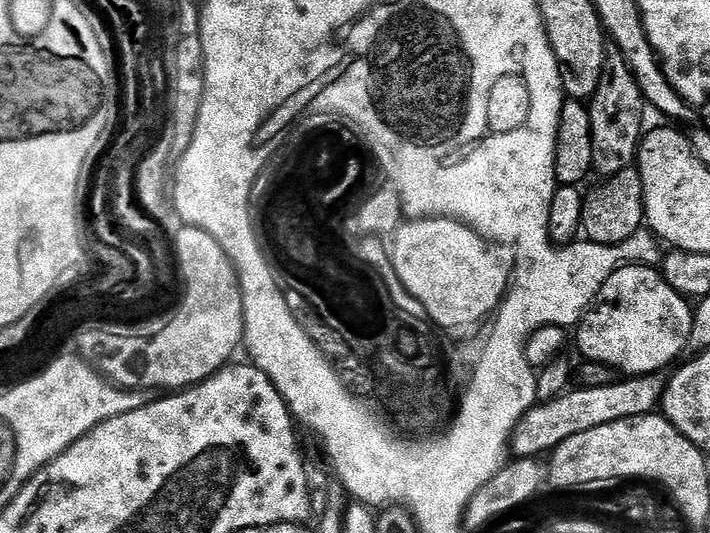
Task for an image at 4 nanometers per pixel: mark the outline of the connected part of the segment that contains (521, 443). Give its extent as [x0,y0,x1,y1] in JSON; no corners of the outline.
[511,374,665,458]

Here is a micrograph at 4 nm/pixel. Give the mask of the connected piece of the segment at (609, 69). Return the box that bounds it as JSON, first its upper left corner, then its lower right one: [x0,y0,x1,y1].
[588,51,645,178]

